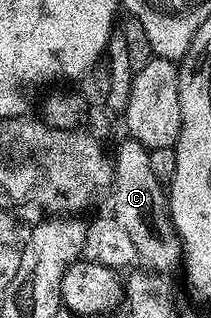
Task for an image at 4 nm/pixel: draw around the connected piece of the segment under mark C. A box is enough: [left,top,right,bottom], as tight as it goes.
[111,138,182,274]

